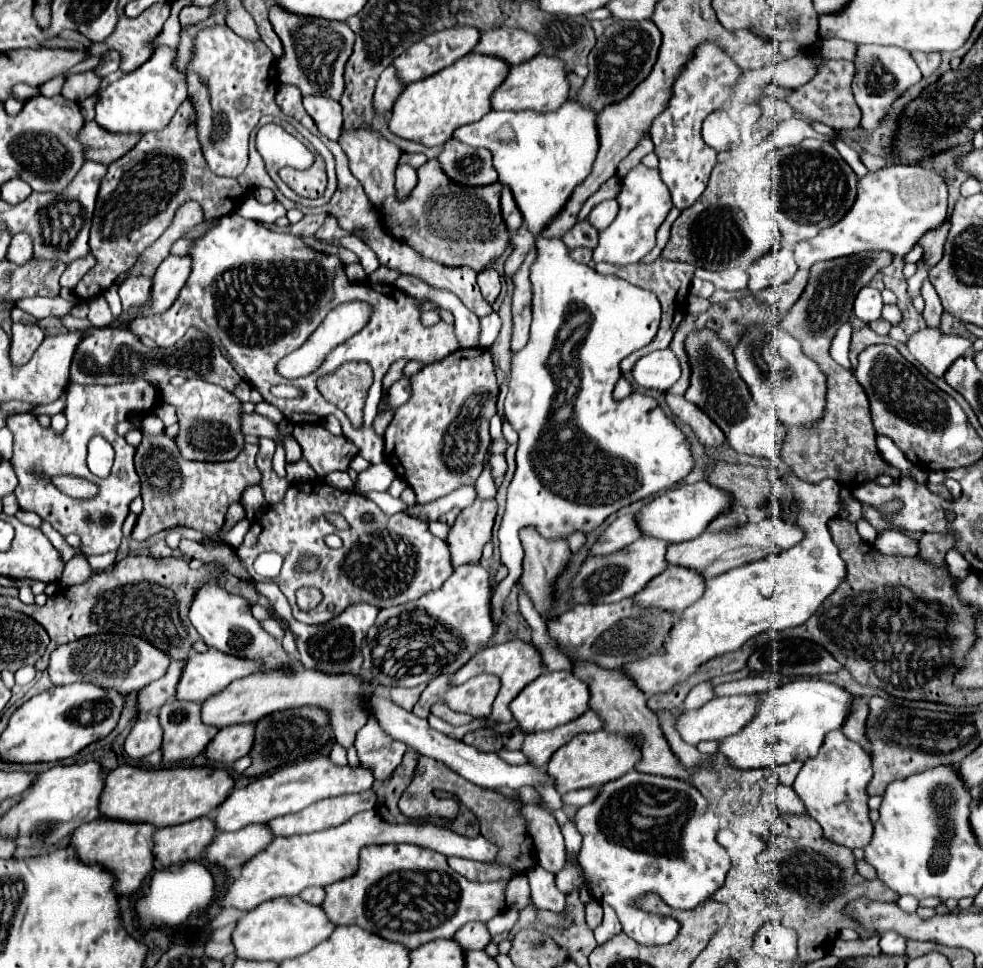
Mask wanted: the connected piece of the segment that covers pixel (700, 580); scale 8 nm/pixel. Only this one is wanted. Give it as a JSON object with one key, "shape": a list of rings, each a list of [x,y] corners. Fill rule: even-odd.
{"shape":[[[669,566],[663,574],[653,578],[633,600],[641,606],[655,606],[661,610],[671,610],[671,612],[683,612],[689,604],[697,602],[705,592],[705,578],[697,574],[693,568],[683,568],[683,566]]]}

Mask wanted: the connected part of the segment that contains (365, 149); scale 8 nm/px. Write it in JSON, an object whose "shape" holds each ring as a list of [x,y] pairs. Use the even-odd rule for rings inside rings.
{"shape":[[[369,126],[355,130],[343,128],[337,142],[349,158],[351,174],[361,182],[367,198],[379,212],[383,228],[393,238],[399,238],[403,244],[409,244],[427,260],[455,268],[467,266],[475,272],[483,272],[485,268],[495,264],[509,246],[511,234],[505,228],[499,208],[499,196],[503,188],[499,182],[481,188],[465,188],[461,184],[453,184],[445,176],[439,160],[429,160],[417,172],[417,186],[405,200],[399,200],[395,192],[393,174],[395,155],[398,155],[399,148],[393,142],[385,140]],[[403,238],[413,238],[413,242],[407,242]]]}

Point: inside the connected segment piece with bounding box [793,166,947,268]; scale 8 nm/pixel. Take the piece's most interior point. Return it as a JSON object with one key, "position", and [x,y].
{"position":[896,205]}

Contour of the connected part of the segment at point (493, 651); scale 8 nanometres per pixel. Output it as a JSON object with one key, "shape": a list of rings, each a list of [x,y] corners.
{"shape":[[[509,640],[509,642],[497,644],[497,646],[489,646],[489,648],[483,648],[481,652],[477,652],[463,668],[459,668],[453,674],[451,682],[453,684],[461,684],[461,682],[467,682],[471,676],[477,676],[477,674],[495,674],[495,676],[499,676],[501,678],[501,690],[499,690],[499,696],[497,696],[497,700],[493,704],[493,714],[487,720],[491,720],[491,722],[509,722],[513,718],[511,710],[509,710],[511,700],[529,682],[533,682],[541,672],[543,672],[543,660],[541,660],[541,654],[537,652],[537,648],[531,642]]]}

